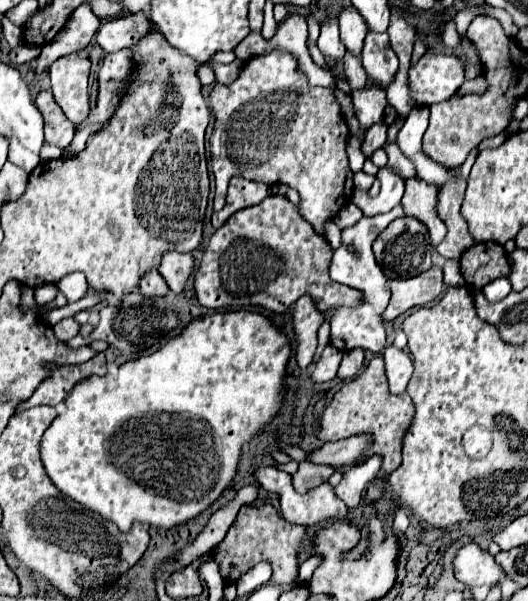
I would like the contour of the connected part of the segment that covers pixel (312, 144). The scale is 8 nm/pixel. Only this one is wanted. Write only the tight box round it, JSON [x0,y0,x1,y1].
[211,49,353,237]

